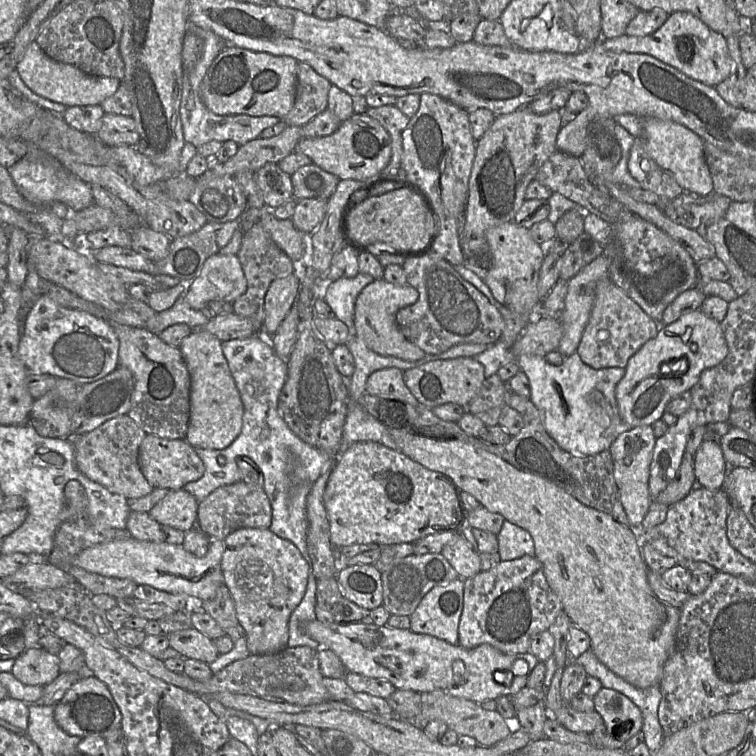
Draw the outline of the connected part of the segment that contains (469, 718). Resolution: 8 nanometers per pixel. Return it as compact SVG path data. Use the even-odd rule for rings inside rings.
M440 690L420 694L421 712L416 724L421 728L432 720L441 720L450 730L461 736L473 737L479 745L484 747L494 746L517 729L522 728L519 725L515 727L509 725L497 710L485 710L479 703L465 698L454 697Z

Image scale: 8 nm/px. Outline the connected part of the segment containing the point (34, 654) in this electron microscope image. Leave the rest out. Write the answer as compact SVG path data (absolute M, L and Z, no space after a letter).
M41 647L26 649L14 661L11 673L25 685L46 686L60 674L60 659Z

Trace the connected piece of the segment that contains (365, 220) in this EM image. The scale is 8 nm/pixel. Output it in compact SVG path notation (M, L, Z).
M406 188L373 196L359 204L348 217L348 232L352 241L361 247L391 248L412 254L432 246L432 218L422 199Z

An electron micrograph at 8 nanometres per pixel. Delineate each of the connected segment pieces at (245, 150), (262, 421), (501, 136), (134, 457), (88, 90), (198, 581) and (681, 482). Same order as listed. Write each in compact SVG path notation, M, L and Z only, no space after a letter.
M286 126L277 136L271 138L257 138L239 146L237 153L223 164L213 164L212 172L218 176L234 176L241 171L256 172L267 163L278 163L280 160L293 153L296 145L301 140L301 127Z
M264 334L223 341L221 348L243 403L242 429L239 436L224 449L195 448L205 472L200 479L187 483L183 489L200 502L215 489L240 481L241 473L236 460L242 456L249 457L263 473L262 489L271 503L272 522L268 529L292 542L310 565L306 498L315 481L332 470L334 458L302 441L281 417L278 399L287 379L287 360L275 353Z
M523 107L495 120L476 141L476 153L470 178L466 205L466 222L461 235L461 248L467 263L489 270L492 253L486 231L513 221L525 201L528 185L536 178L540 167L557 151L556 139L565 123L561 110L536 114Z
M127 414L112 418L88 433L74 436L76 466L86 477L113 493L127 499L145 496L154 489L138 464L139 446L145 435Z
M36 41L27 47L16 70L33 92L67 107L100 105L117 91L121 83L117 78L92 76L72 64L53 60L42 51Z
M129 537L86 548L73 558L71 564L105 577L129 579L137 585L149 585L158 590L186 595L197 606L199 602L213 599L224 585L221 570L223 551L223 540L216 538L210 538L208 552L203 557L197 557L181 544L139 541Z
M685 453L675 478L654 501L671 506L685 498L695 488L695 484L694 456Z

